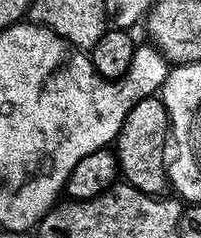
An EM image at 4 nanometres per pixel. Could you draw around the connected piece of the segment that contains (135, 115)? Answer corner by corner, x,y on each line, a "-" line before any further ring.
160,96
139,99
139,103
135,103
131,111
127,111
127,119
115,142
120,176
139,191
154,195
164,194
170,188
167,153
165,157
165,141
167,145
170,137
169,112
165,110

